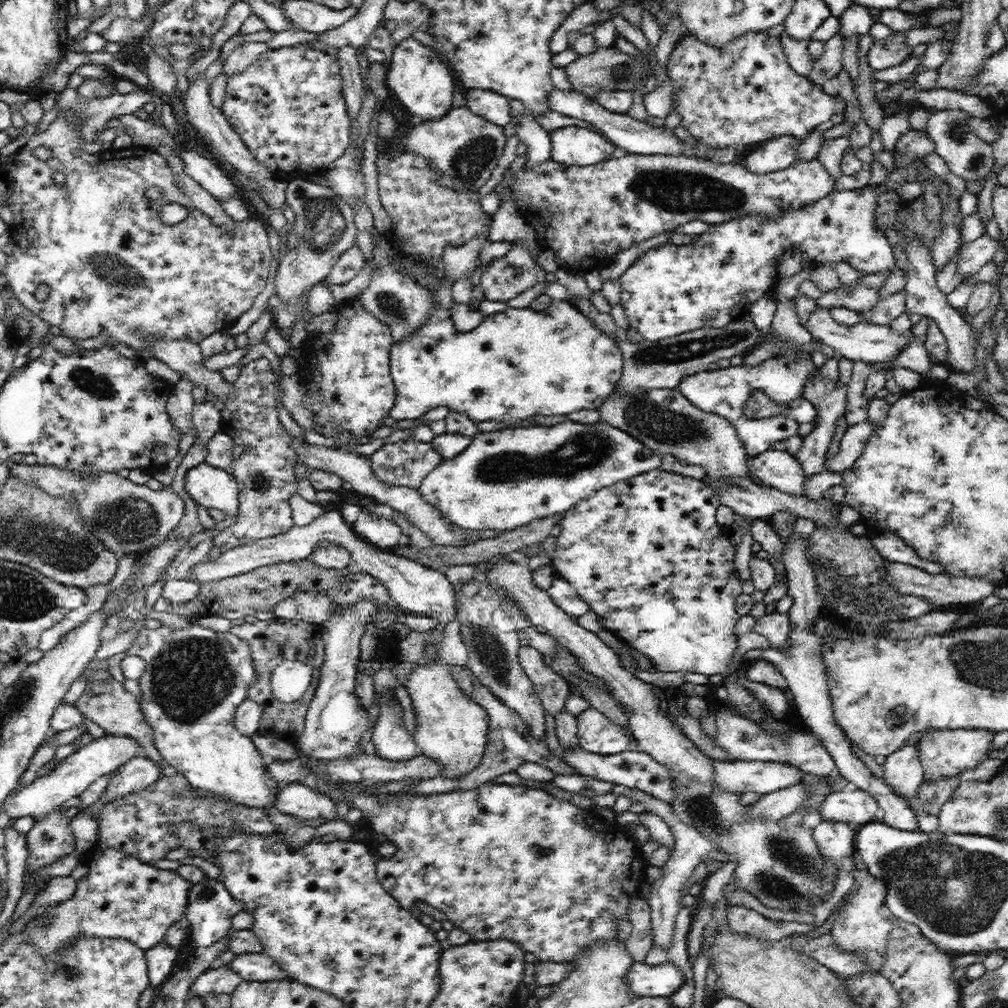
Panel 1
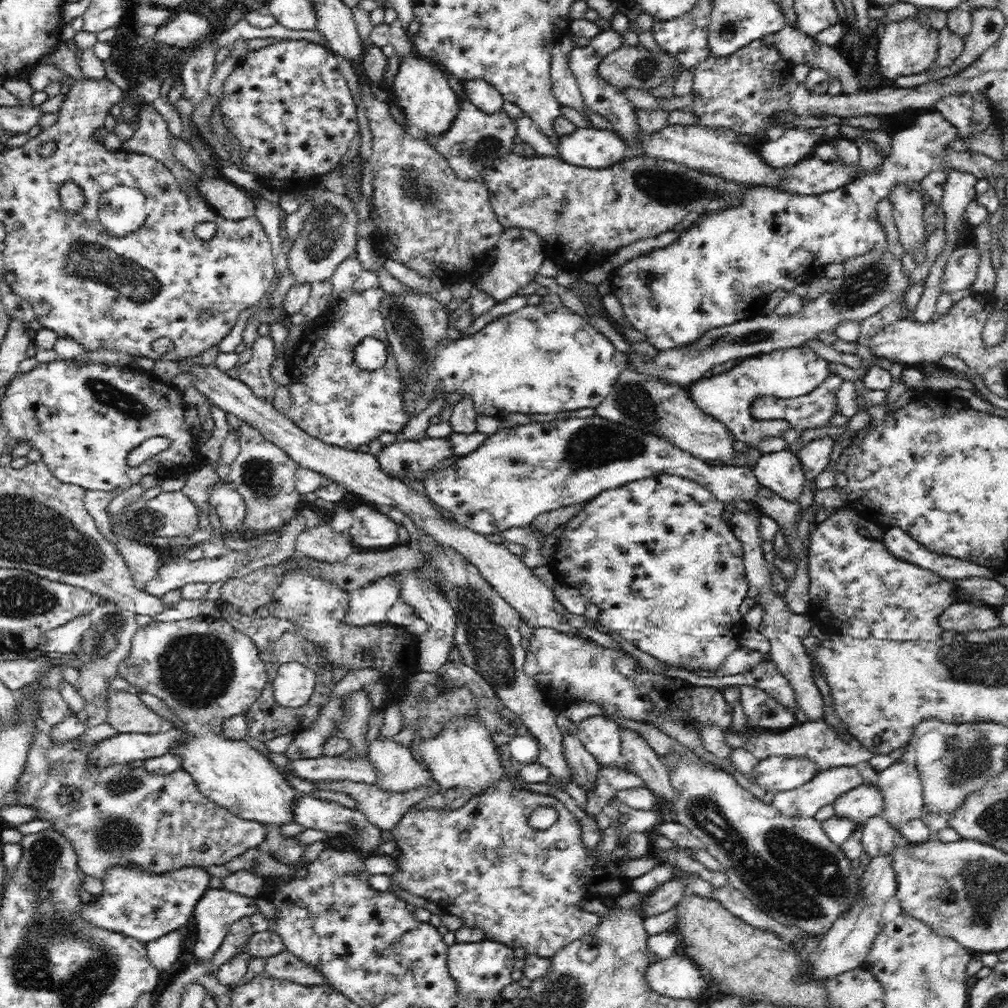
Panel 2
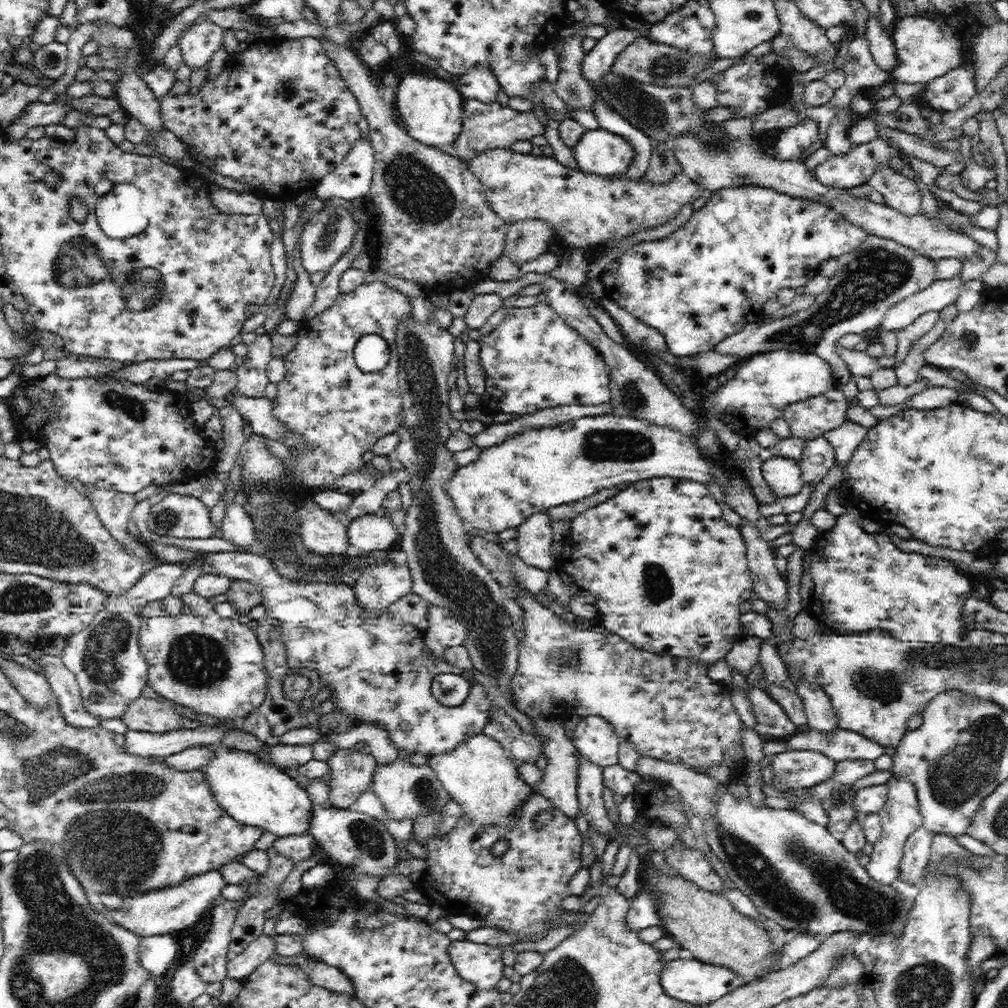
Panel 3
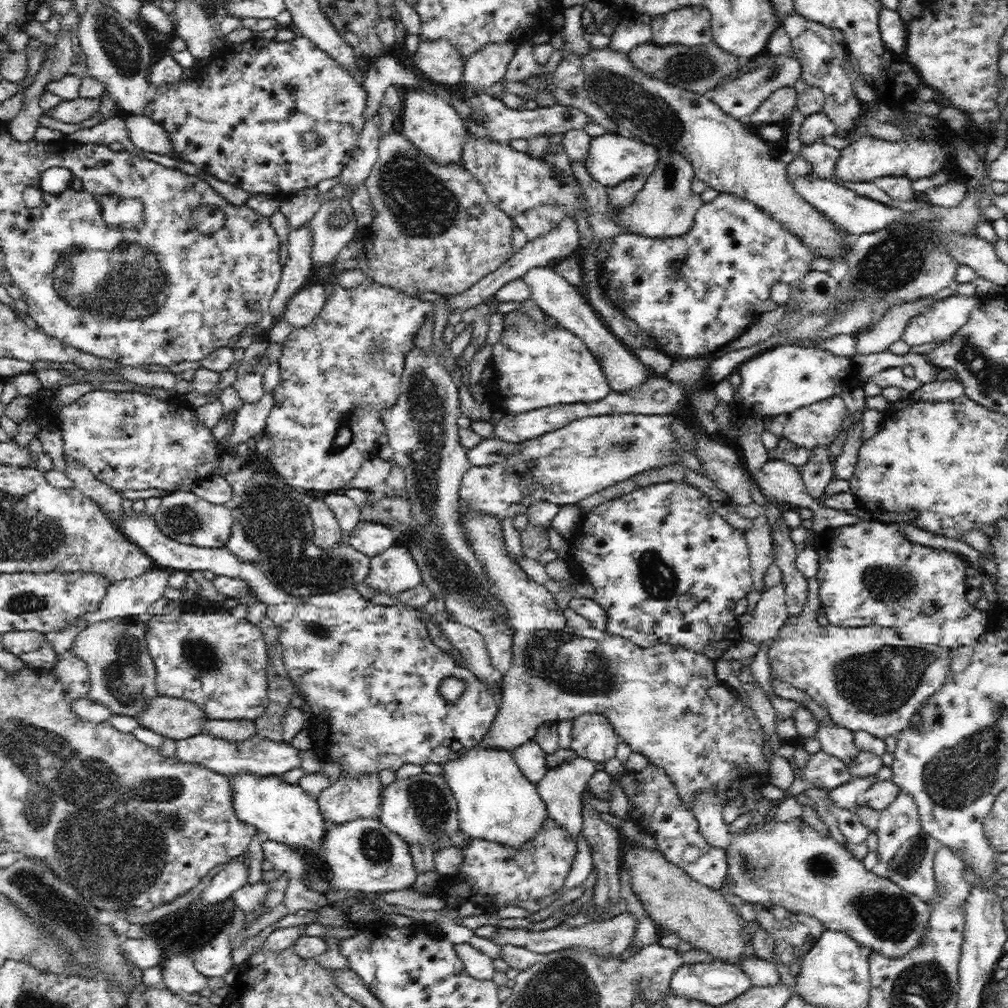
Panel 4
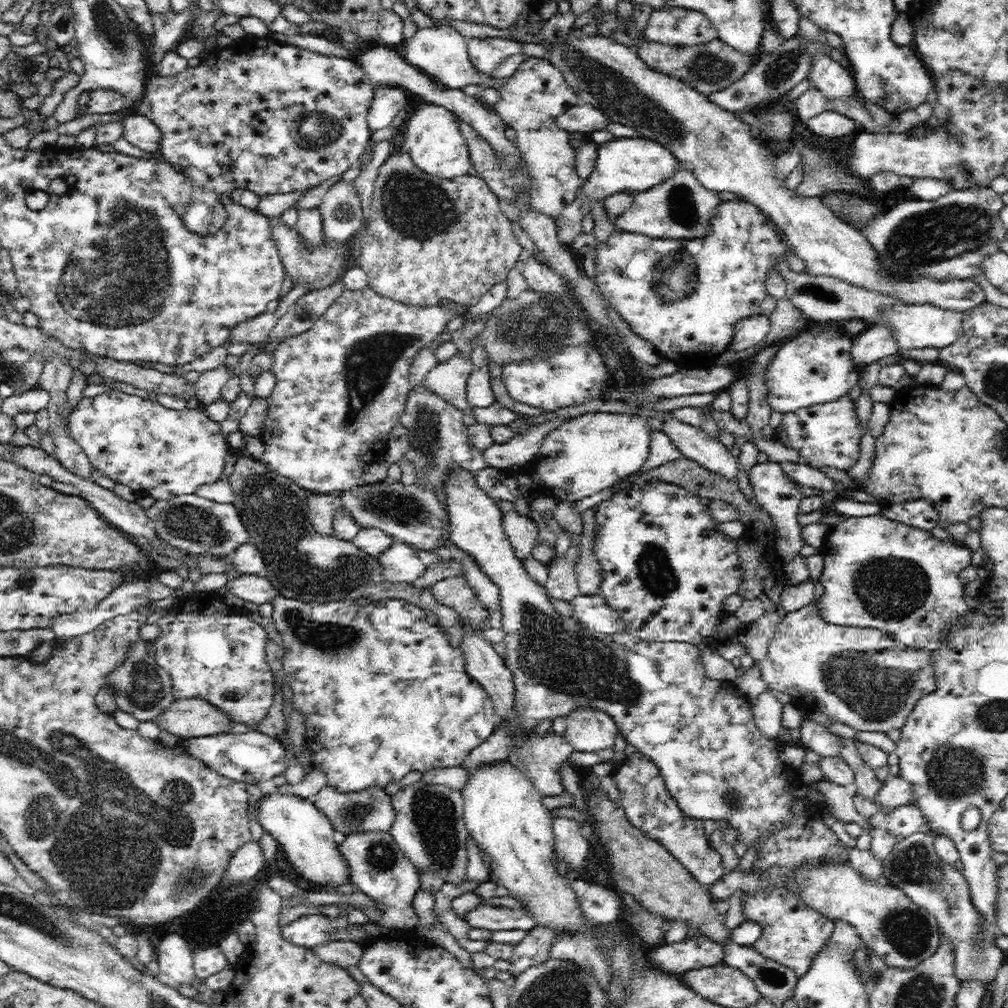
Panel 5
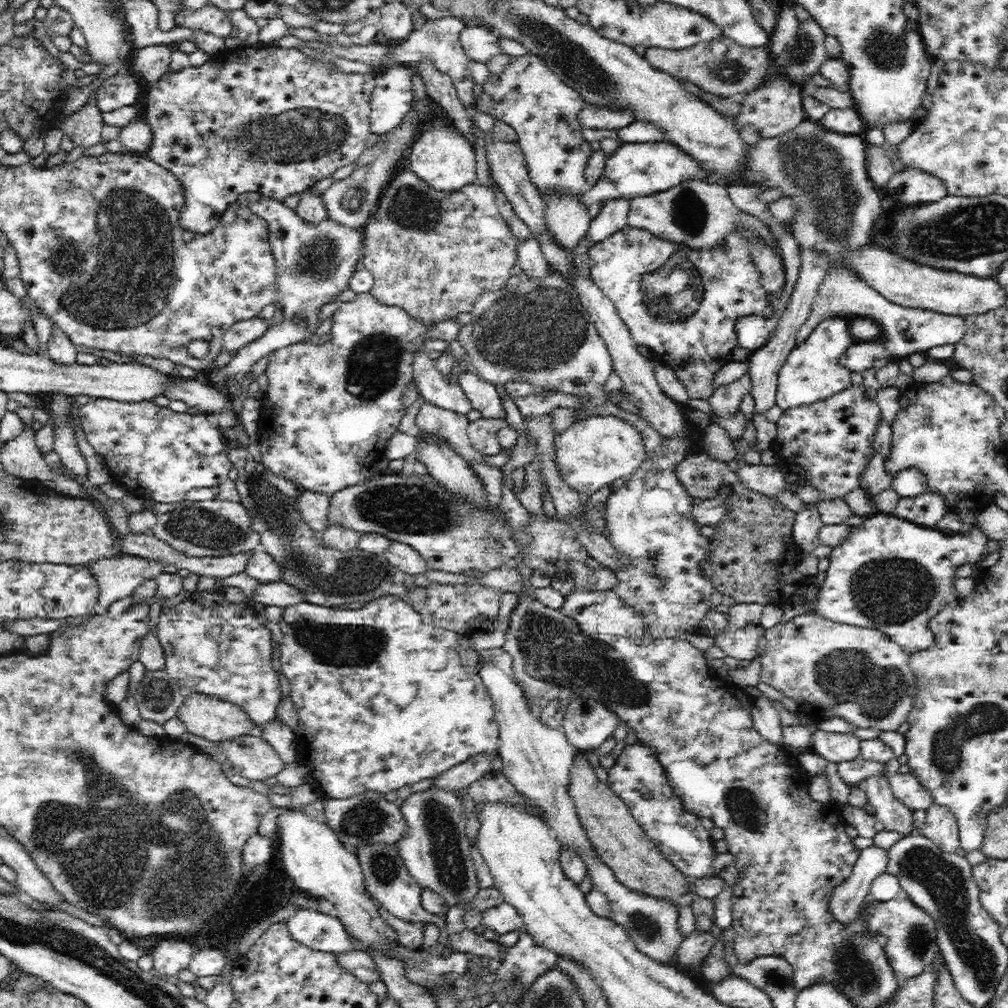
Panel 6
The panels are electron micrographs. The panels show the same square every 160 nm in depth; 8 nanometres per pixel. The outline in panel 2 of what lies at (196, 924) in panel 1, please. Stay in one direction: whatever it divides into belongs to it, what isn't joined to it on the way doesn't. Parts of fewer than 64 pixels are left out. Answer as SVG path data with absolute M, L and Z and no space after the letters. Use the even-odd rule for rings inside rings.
M212 888L208 890L201 902L198 903L194 912L198 928L198 938L193 953L195 954L198 964L202 965L204 974L203 985L211 996L229 993L228 986L222 984L222 981L218 978L217 969L213 968L213 960L217 958L219 948L222 946L222 943L225 942L228 931L232 924L239 918L259 912L260 910L258 906L256 906L254 899L230 892L228 889L220 890Z

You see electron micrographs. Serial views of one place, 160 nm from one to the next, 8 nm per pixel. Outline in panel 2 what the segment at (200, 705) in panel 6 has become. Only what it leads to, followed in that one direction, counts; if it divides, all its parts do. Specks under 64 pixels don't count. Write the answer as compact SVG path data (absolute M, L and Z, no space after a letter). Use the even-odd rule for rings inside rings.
M115 692L113 699L110 700L110 712L109 712L109 721L110 724L118 732L146 732L150 734L156 734L160 732L160 723L164 720L160 717L158 712L154 712L152 708L148 708L140 696L136 694L130 694L128 692Z

